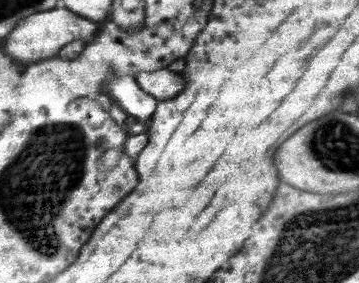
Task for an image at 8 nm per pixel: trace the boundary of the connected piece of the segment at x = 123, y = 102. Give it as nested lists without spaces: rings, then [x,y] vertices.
[[[112,75],[107,94],[128,115],[133,115],[140,123],[152,119],[157,111],[158,98],[143,90],[133,75]]]

